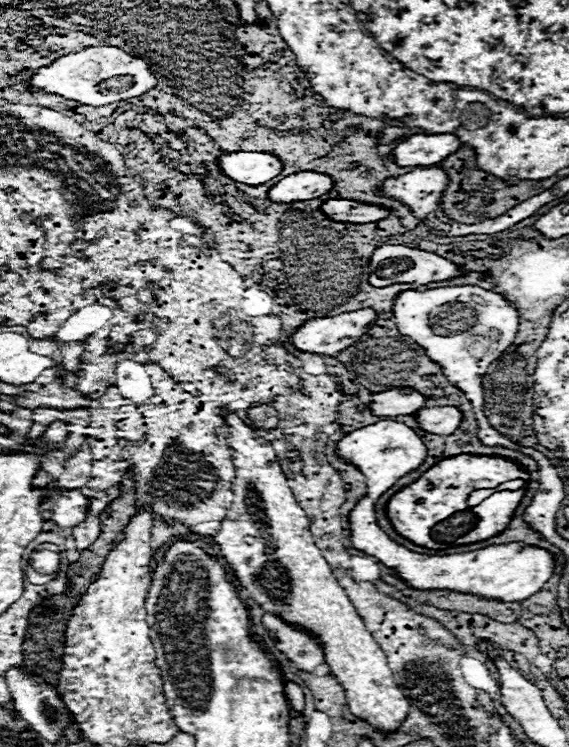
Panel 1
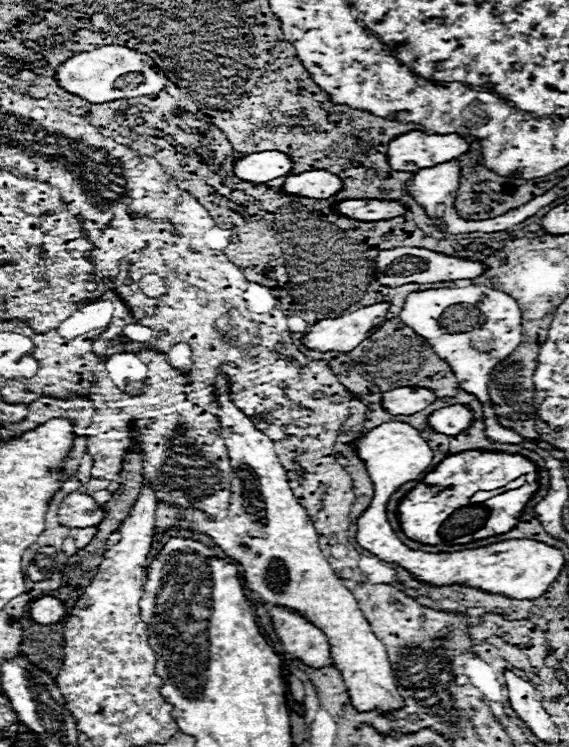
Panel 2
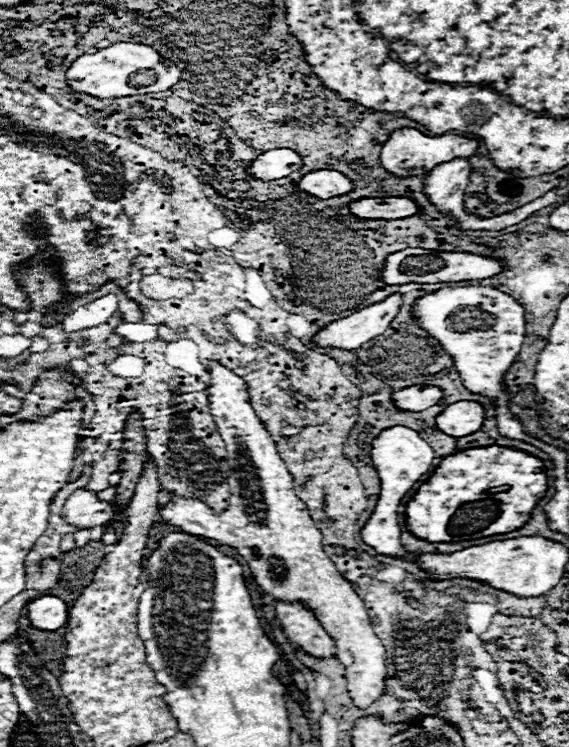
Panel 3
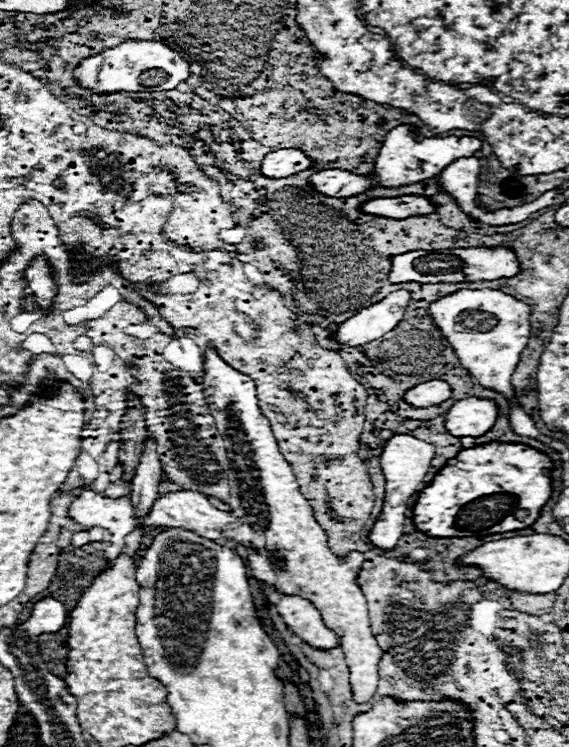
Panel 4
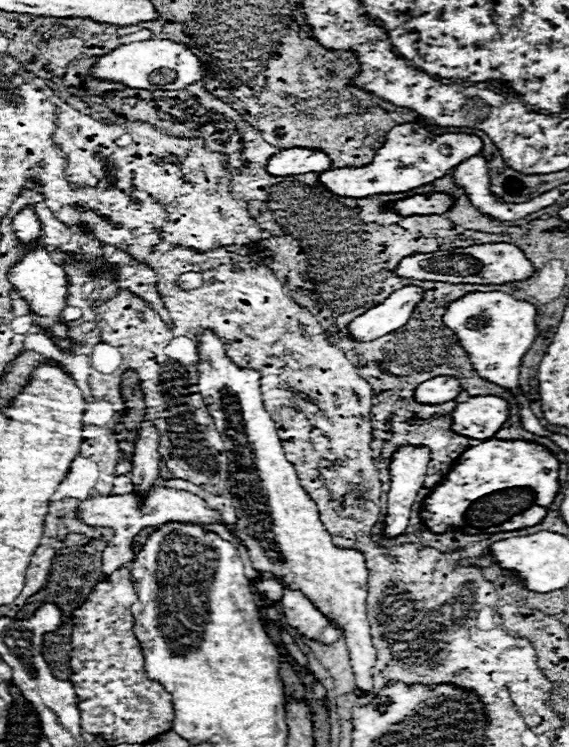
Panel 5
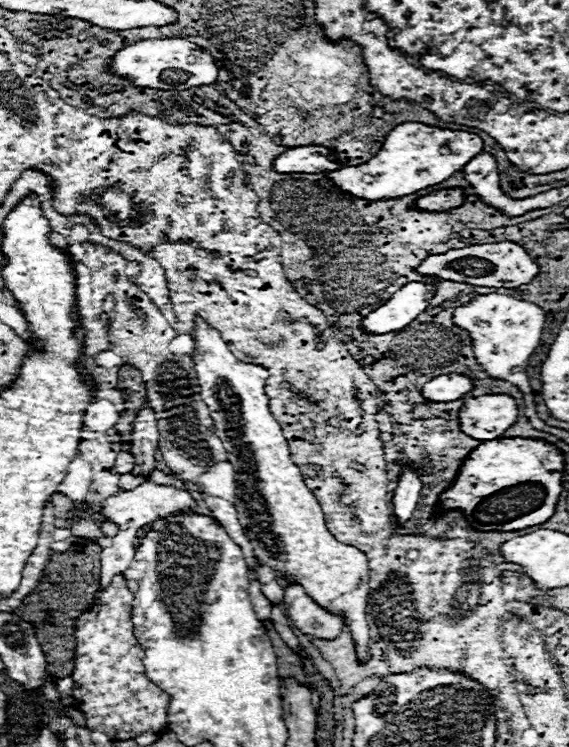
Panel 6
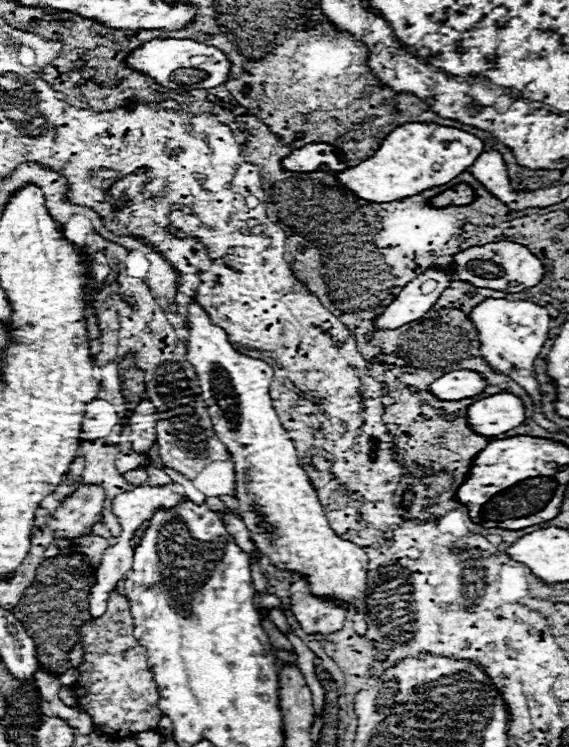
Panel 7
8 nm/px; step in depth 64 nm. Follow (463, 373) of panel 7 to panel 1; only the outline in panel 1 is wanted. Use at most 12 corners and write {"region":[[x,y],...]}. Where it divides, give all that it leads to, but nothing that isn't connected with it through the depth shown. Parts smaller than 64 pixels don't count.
{"region":[[412,388],[372,394],[368,408],[376,416],[408,416],[426,398]]}

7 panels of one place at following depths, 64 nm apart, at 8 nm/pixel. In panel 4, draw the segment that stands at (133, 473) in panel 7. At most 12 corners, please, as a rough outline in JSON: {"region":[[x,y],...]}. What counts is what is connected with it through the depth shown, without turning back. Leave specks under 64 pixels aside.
{"region":[[122,480],[112,482],[102,494],[120,498],[130,492],[130,486]]}

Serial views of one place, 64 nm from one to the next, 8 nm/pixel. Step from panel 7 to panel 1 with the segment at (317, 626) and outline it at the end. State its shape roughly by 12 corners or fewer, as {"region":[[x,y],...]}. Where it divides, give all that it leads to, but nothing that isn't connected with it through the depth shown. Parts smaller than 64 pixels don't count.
{"region":[[264,614],[260,624],[298,670],[324,662],[322,646],[302,630]]}

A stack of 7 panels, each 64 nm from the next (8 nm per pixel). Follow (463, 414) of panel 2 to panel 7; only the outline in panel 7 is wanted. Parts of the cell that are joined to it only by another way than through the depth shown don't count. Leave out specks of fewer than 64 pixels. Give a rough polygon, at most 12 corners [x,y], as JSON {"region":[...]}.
{"region":[[510,392],[470,404],[466,422],[480,436],[500,436],[524,422]]}

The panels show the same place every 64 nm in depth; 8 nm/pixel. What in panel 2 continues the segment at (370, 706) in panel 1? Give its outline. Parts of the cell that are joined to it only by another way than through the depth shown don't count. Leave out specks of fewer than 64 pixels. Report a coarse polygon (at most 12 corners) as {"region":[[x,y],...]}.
{"region":[[216,406],[228,516],[186,510],[264,604],[324,632],[358,712],[404,698],[384,644],[322,556],[272,440]]}

